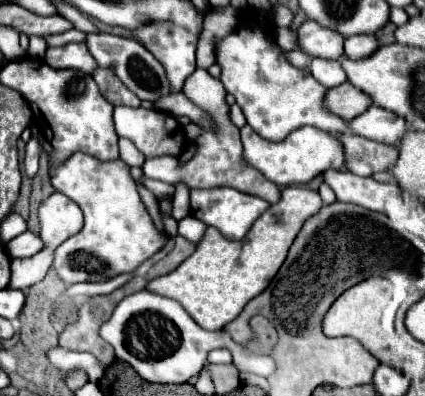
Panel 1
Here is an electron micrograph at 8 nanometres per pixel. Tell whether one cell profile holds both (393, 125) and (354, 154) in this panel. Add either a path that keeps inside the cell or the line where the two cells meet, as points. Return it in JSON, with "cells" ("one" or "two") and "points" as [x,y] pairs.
{"cells":"two","points":[[352,133],[362,136],[363,138],[368,138],[369,140],[374,140],[375,142],[380,142],[384,145],[398,147]]}

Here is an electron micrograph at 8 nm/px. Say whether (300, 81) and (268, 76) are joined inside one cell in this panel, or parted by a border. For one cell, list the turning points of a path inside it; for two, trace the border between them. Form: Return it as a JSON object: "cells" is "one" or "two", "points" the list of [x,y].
{"cells":"one","points":[[300,80]]}

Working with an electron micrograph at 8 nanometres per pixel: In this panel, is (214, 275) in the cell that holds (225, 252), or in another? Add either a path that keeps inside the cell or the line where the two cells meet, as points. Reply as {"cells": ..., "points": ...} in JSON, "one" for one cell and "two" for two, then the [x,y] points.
{"cells":"one","points":[[228,265]]}

